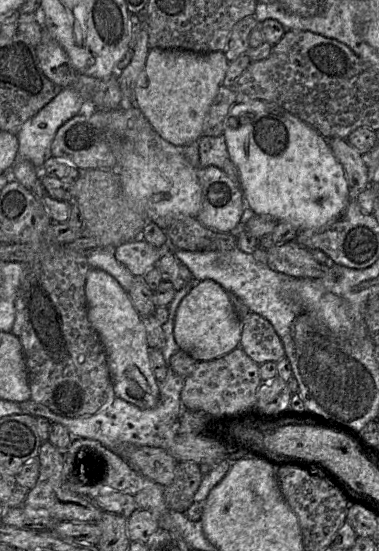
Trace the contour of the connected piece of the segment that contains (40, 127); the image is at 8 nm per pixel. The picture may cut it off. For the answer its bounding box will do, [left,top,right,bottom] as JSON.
[16,88,97,169]

